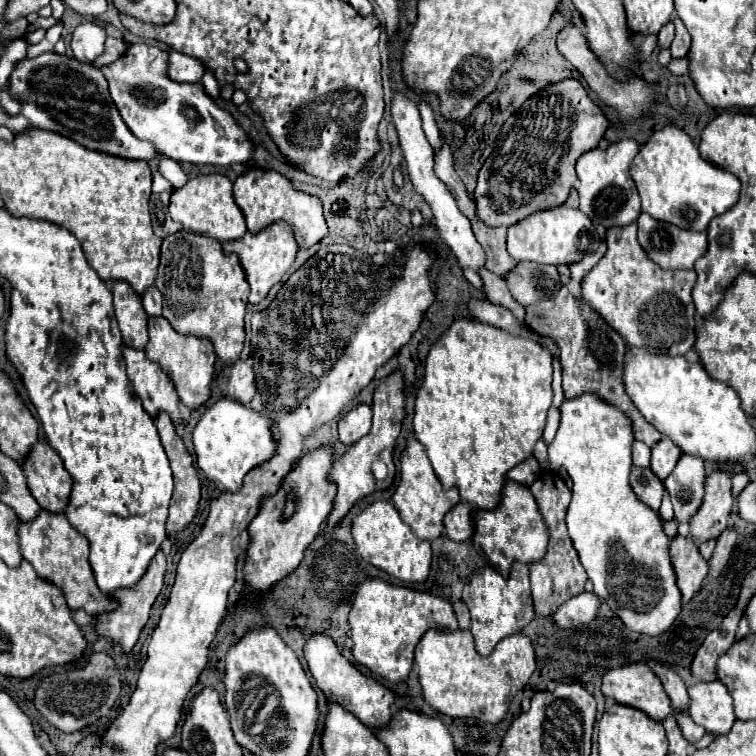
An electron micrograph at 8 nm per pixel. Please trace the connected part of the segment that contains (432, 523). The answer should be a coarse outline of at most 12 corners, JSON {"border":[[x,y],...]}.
{"border":[[408,440],[392,494],[416,538],[436,540],[460,502],[444,490],[424,446]]}

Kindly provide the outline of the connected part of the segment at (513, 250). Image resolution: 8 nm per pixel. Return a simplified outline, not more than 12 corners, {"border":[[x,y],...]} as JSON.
{"border":[[564,204],[508,228],[516,262],[574,264],[592,256],[592,220]]}

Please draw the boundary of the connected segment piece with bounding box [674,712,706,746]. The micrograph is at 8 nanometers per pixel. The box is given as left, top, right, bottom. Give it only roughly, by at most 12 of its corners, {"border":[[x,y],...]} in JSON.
{"border":[[686,712],[674,714],[684,738],[690,746],[706,734]]}

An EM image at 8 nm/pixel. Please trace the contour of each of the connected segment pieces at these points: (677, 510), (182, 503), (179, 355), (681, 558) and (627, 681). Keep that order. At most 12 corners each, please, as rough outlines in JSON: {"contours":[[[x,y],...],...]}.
{"contours":[[[682,454],[664,480],[674,518],[688,522],[704,496],[704,460]],[[168,414],[156,428],[174,472],[166,532],[184,530],[198,508],[194,460]],[[148,318],[146,356],[172,378],[194,410],[210,398],[216,352]],[[670,540],[670,560],[686,604],[702,588],[708,562],[694,540]],[[644,662],[610,668],[602,694],[654,720],[674,712]]]}

